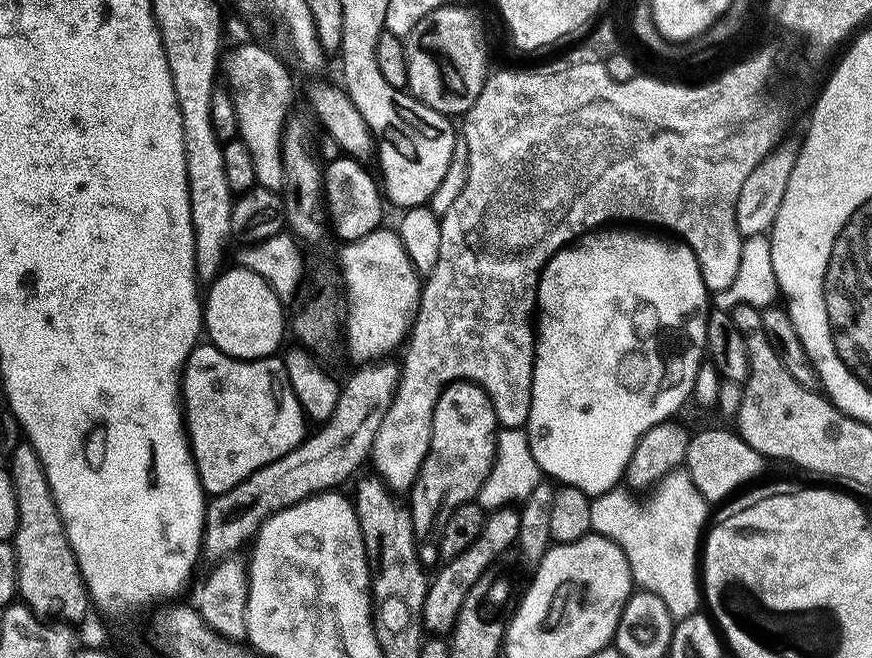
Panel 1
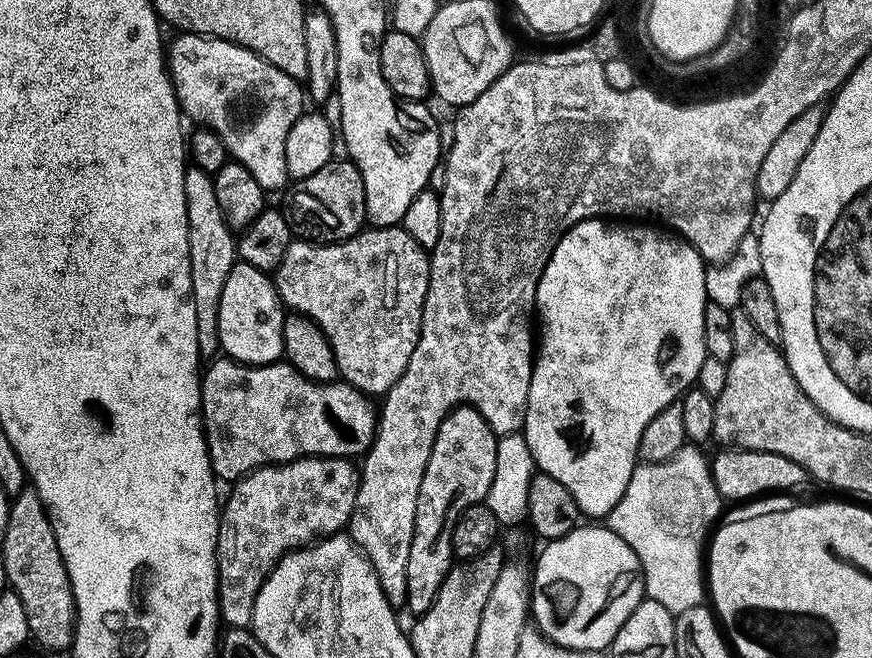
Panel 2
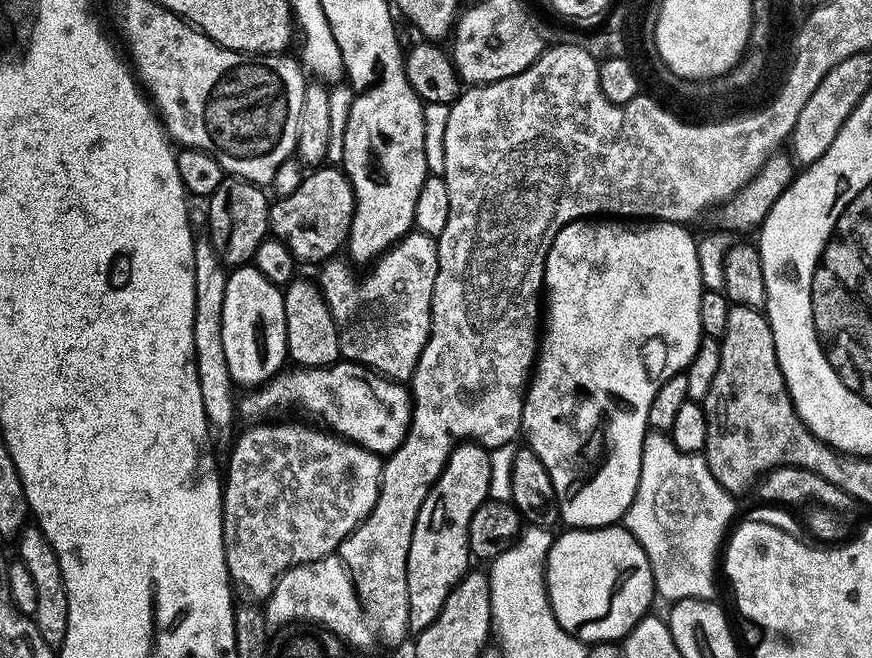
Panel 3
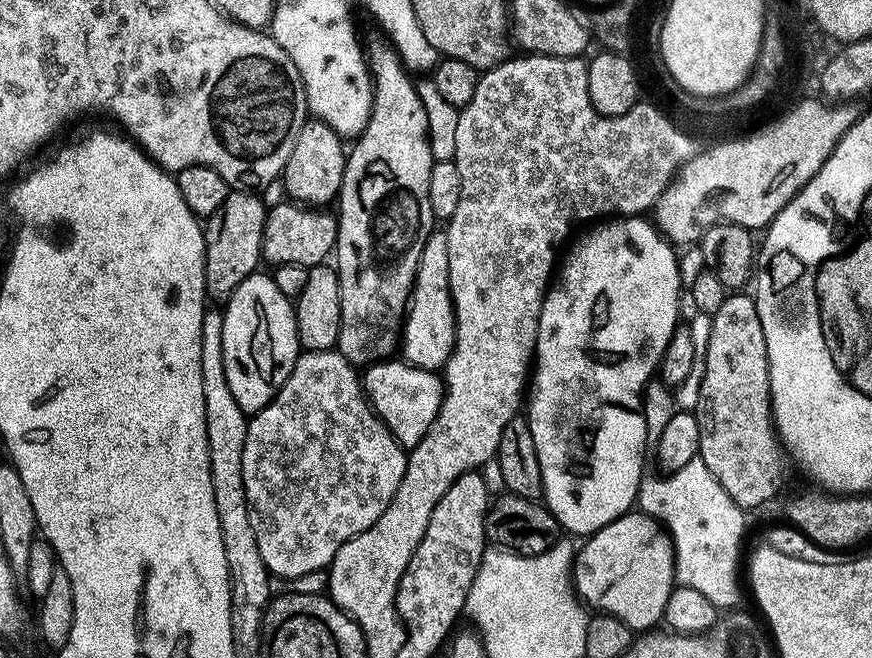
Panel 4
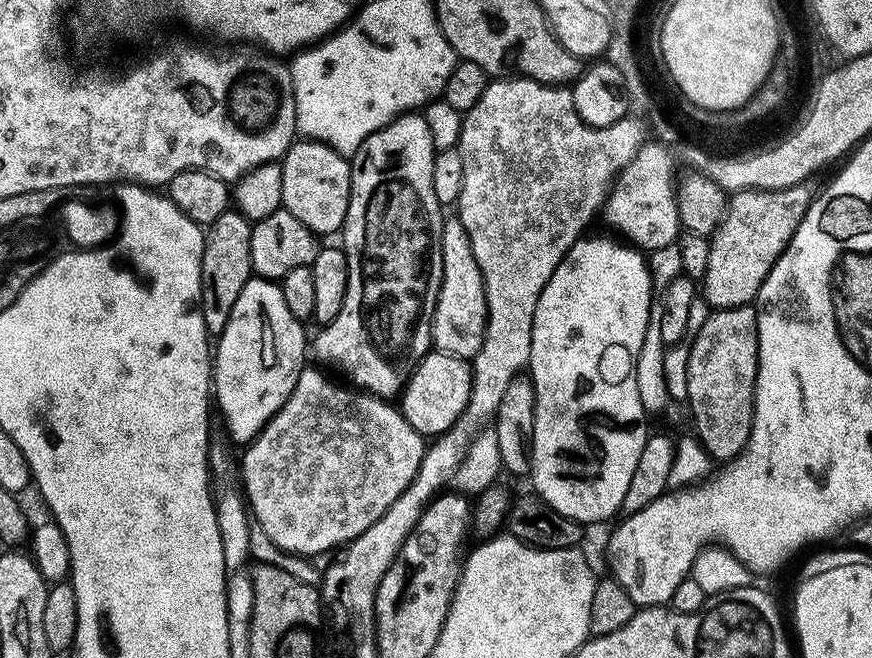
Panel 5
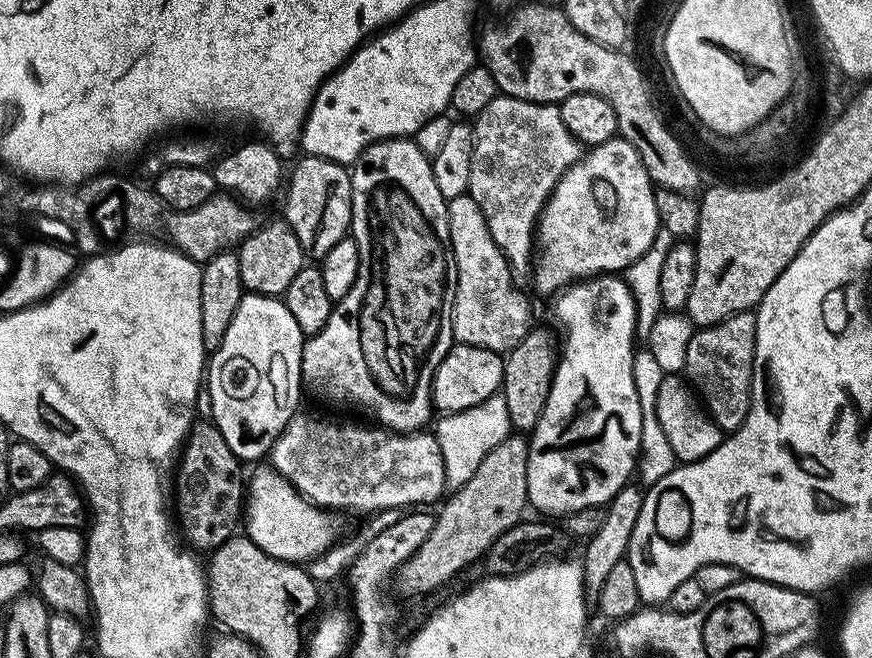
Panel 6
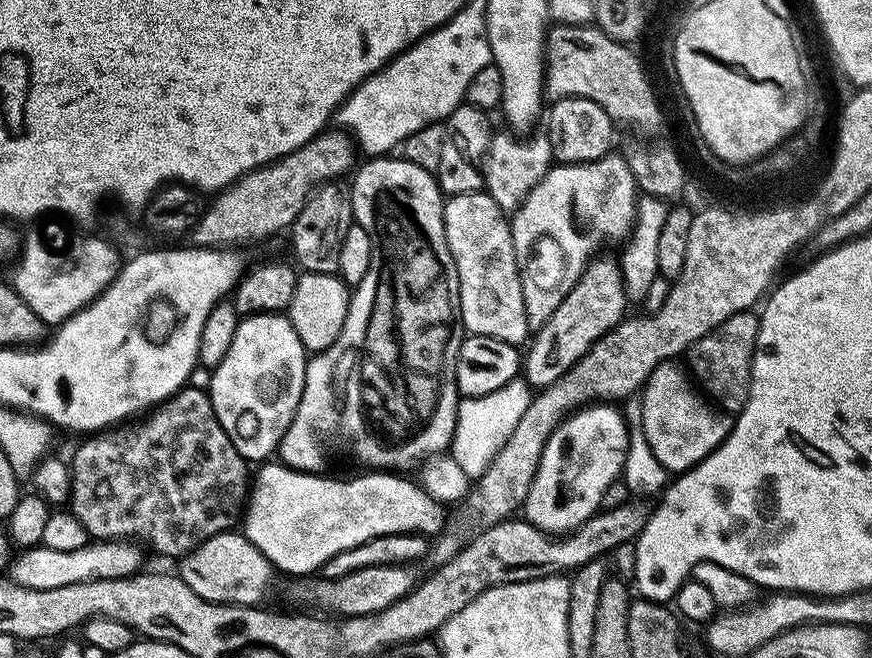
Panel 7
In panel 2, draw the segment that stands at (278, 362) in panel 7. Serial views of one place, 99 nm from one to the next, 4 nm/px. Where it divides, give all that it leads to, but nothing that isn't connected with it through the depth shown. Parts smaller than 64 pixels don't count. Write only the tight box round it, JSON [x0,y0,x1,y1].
[220,262,286,366]

